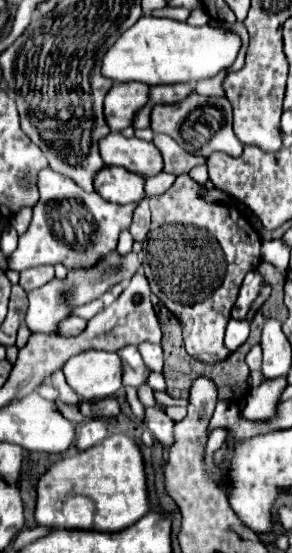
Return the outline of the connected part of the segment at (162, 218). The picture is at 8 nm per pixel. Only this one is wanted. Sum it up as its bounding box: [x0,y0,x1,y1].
[142,174,262,364]

